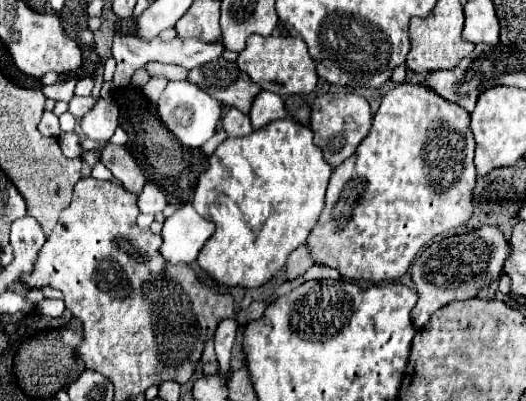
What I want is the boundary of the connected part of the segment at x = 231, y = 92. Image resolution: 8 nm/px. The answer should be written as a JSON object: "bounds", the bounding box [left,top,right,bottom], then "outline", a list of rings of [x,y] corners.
{"bounds":[187,59,261,113],"outline":[[[227,59],[211,61],[203,67],[191,69],[187,73],[187,81],[193,85],[201,85],[207,95],[217,97],[221,105],[237,107],[243,113],[249,113],[253,97],[261,91],[243,71],[239,71],[237,63]]]}

